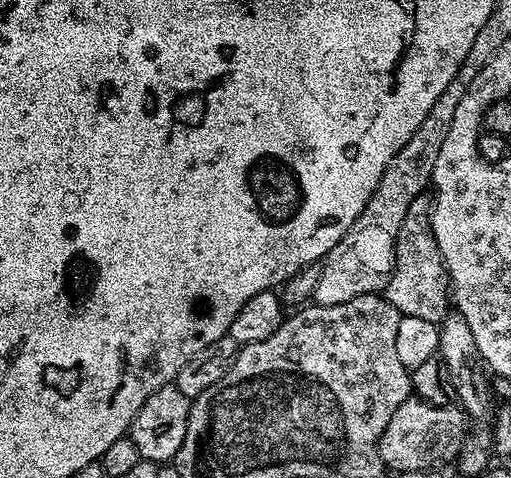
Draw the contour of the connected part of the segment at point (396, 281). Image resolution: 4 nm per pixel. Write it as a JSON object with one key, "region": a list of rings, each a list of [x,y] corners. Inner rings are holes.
{"region":[[[418,195],[401,221],[395,238],[395,264],[385,288],[385,298],[399,311],[400,316],[422,317],[425,321],[442,323],[449,314],[449,280],[443,264],[441,249],[431,228],[431,199]]]}

